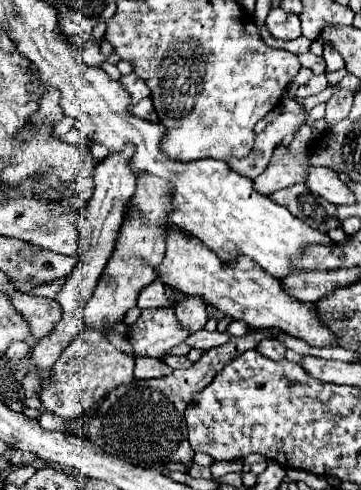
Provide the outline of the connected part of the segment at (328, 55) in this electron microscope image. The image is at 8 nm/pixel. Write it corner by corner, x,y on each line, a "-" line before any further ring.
325,45
323,59
327,61
327,71
339,71
339,69
345,67
345,65
343,65
343,57
341,57
335,49
331,49
331,45

